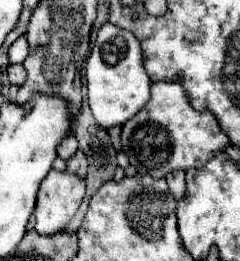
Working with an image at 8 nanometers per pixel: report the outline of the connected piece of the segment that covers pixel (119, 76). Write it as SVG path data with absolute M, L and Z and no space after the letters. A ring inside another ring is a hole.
M104 23L98 31L96 43L86 61L86 79L88 79L88 101L94 119L112 129L114 125L124 125L132 119L150 99L150 79L142 65L142 53L138 39L112 23Z

